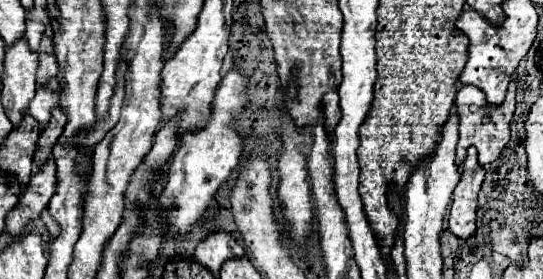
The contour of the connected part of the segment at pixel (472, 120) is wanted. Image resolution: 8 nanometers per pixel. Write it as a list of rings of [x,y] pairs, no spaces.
[[[512,79],[508,85],[508,93],[502,105],[490,105],[482,93],[482,89],[478,89],[476,85],[462,85],[458,89],[456,95],[456,109],[460,113],[460,139],[456,145],[456,163],[462,165],[462,161],[466,159],[466,149],[470,145],[474,145],[478,149],[478,159],[480,165],[488,165],[492,163],[504,149],[504,145],[510,139],[510,121],[514,115],[514,91],[516,91],[516,81]]]

